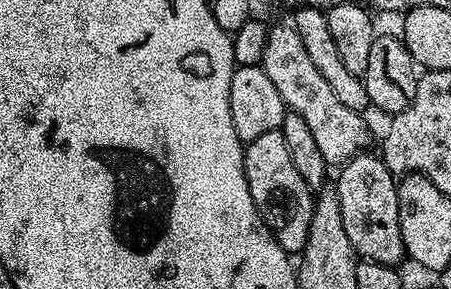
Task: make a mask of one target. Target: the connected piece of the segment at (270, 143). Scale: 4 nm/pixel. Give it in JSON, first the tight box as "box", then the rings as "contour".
{"box":[245,130,314,254],"contour":[[[278,130],[268,132],[259,138],[248,141],[245,149],[245,177],[251,190],[251,198],[263,218],[263,222],[272,230],[273,237],[290,254],[301,254],[308,240],[308,228],[313,214],[314,189],[303,182],[291,154],[287,151],[287,142]]]}

